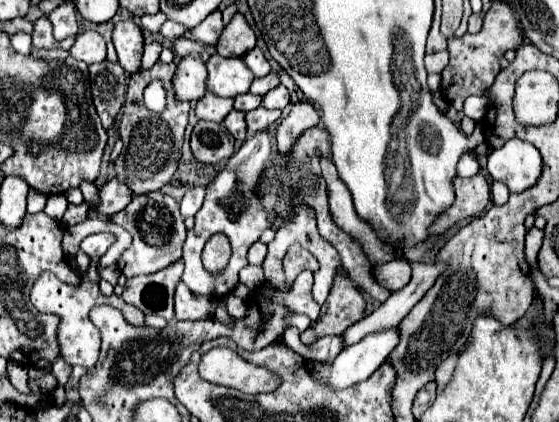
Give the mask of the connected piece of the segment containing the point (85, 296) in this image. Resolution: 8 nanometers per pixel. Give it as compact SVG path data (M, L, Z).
M45 272L33 286L31 290L31 304L37 308L37 310L45 310L45 312L51 312L51 314L57 314L61 316L61 326L59 326L59 346L61 346L61 354L65 358L65 362L69 366L81 366L85 370L91 370L95 364L97 364L97 358L99 358L99 350L101 350L101 336L99 336L99 330L91 324L89 320L89 310L93 306L99 306L99 304L109 304L109 306L115 306L123 312L125 320L133 326L145 326L145 316L143 312L139 312L139 308L131 306L131 304L125 304L119 296L103 296L99 292L99 286L89 282L83 274L81 278L81 286L79 288L71 288L69 284L63 284L61 280L57 280L55 274L51 272Z

